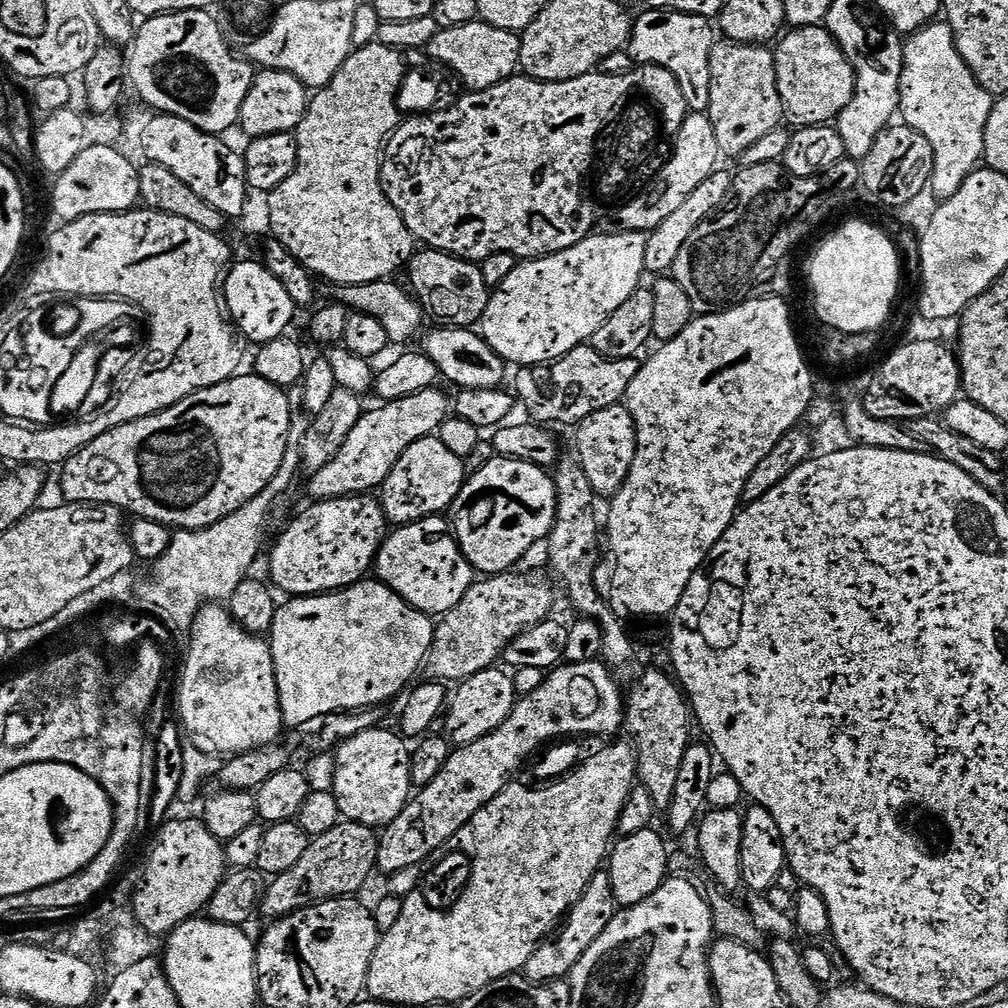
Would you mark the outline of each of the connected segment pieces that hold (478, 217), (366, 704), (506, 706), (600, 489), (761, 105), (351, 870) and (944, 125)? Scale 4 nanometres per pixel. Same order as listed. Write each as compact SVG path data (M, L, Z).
M641 64L633 67L632 72L625 76L611 76L597 70L587 72L585 76L579 76L573 80L563 80L553 84L517 74L511 80L503 80L498 86L490 86L481 92L469 91L464 94L468 96L462 97L449 112L433 110L427 114L416 114L405 119L392 133L392 138L384 149L384 163L380 166L380 181L384 184L384 193L390 198L390 202L398 210L398 214L402 214L406 226L421 245L438 252L448 252L452 256L459 256L461 260L483 262L496 254L510 254L520 260L535 260L538 256L549 256L566 250L570 246L582 242L587 236L593 235L595 228L592 227L596 224L596 208L592 205L591 198L584 196L584 179L587 178L591 168L593 171L592 155L594 157L597 155L598 141L601 139L608 121L612 119L616 109L631 97L628 95L635 88L640 92L645 92L649 96L647 99L657 109L659 109L658 107L664 108L662 127L665 133L675 134L678 130L682 130L682 122L686 122L686 118L690 114L686 94L682 94L682 86L678 86L678 78L674 78L674 74L670 74L670 70L657 64Z
M364 578L340 591L297 596L285 601L277 607L270 643L280 705L284 723L289 729L299 729L310 722L310 718L318 718L319 715L387 705L387 700L394 699L400 691L403 693L417 679L415 676L423 669L435 638L437 625L433 617L410 606L376 578Z
M500 666L483 669L473 677L461 680L456 689L457 692L451 693L442 720L447 739L456 746L478 742L478 738L486 738L486 734L498 730L498 726L502 726L512 713L518 699L513 677L508 672L504 673Z
M623 403L606 406L606 410L598 410L575 425L574 432L576 432L574 452L580 465L586 470L586 476L590 478L593 493L597 497L615 496L616 491L626 482L630 466L634 466L636 453L636 423L627 407Z
M727 38L713 43L710 54L710 102L706 115L714 122L715 137L725 157L739 158L754 142L766 138L766 134L781 127L784 107L776 85L776 57L773 49L759 44L736 44Z
M342 820L333 830L315 837L309 843L306 854L302 854L302 859L269 883L260 912L268 915L269 921L275 922L299 908L307 908L309 904L355 895L377 869L379 845L379 835L375 829Z
M933 22L911 33L904 45L904 69L900 83L899 115L909 128L918 130L934 149L930 185L943 200L958 192L968 175L983 161L986 122L992 113L993 96L974 78L958 54L952 27Z

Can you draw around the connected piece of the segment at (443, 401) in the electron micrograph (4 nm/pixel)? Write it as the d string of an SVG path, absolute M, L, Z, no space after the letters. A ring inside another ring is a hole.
M439 387L427 388L410 398L398 398L381 403L381 408L369 407L358 418L358 426L346 434L342 450L311 477L308 492L313 501L341 499L344 496L362 496L379 489L385 478L394 470L398 458L422 438L439 433L442 422L450 415L450 396Z

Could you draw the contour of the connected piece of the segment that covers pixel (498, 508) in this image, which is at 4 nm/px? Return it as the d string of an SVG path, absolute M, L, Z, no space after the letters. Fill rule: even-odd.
M491 457L473 475L465 479L450 509L453 533L463 550L465 558L473 569L484 576L502 574L511 571L534 544L547 539L556 524L557 492L555 479L537 464L508 457Z

